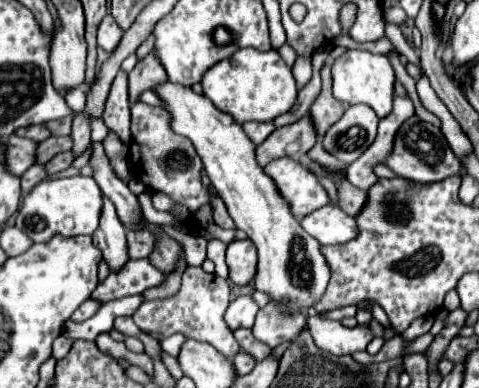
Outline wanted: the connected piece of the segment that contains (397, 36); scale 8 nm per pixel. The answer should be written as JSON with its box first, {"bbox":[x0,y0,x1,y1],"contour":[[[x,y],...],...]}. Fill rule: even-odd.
{"bbox":[385,20,419,62],"contour":[[[385,20],[385,34],[387,34],[387,38],[399,48],[399,52],[409,58],[409,62],[419,62],[417,52],[405,42],[405,36],[403,36],[403,32],[401,32],[401,28],[399,28],[397,24],[391,24],[391,22]]]}

